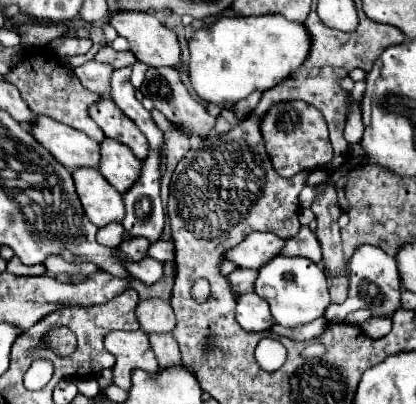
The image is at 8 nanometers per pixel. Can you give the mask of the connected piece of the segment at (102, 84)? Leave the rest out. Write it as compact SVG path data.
M91 60L91 62L83 64L83 66L79 66L75 70L75 76L81 80L81 84L87 90L107 98L111 94L111 74L113 74L113 70L115 68L109 66L109 64L101 64L101 62Z

